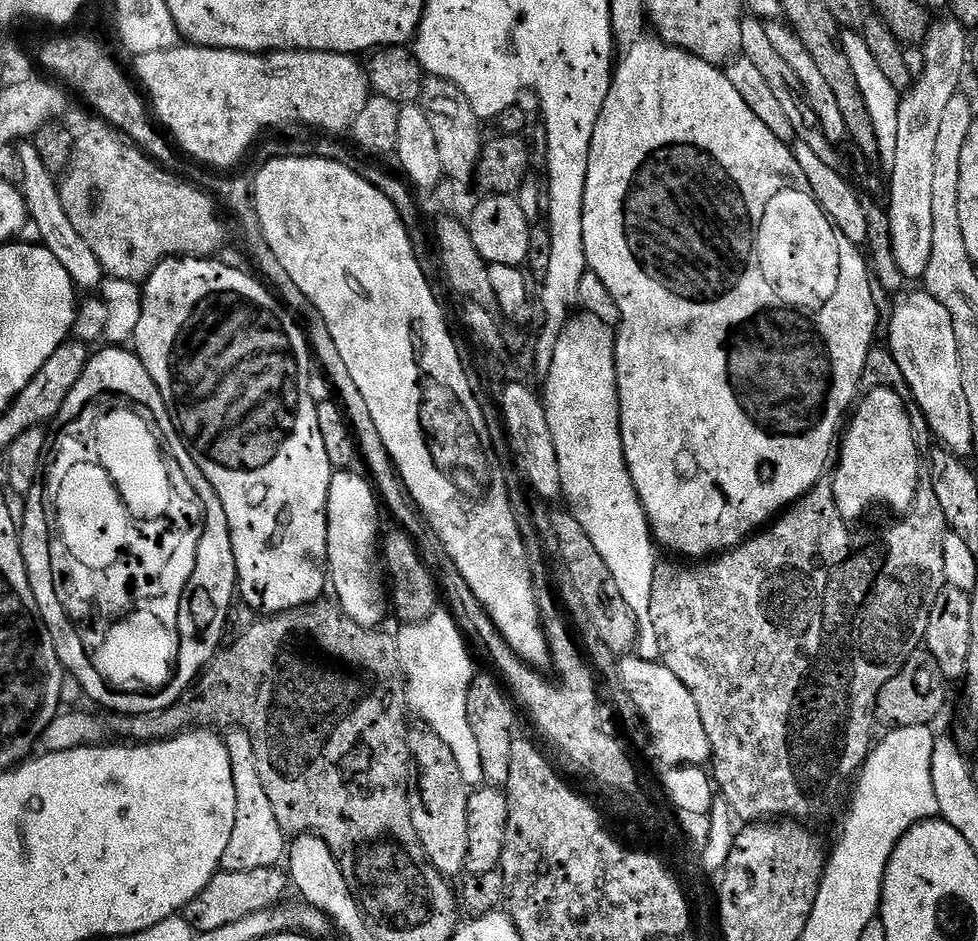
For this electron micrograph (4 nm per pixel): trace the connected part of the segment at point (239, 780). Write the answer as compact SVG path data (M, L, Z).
M233 727L224 736L224 744L228 747L230 770L234 774L236 817L234 834L230 834L230 842L226 846L226 854L222 854L220 867L225 872L275 868L286 856L286 834L282 826L278 826L278 818L274 818L274 806L270 806L270 797L262 786L262 778L258 774L258 758L254 754L254 742L247 730Z

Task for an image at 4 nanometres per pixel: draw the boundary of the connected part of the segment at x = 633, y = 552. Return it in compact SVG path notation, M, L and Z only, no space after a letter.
M581 311L573 315L567 325L562 330L558 338L558 346L554 346L554 362L550 362L550 374L547 380L543 381L542 399L546 410L546 422L550 422L550 438L554 438L554 450L558 450L558 470L562 474L562 497L567 511L572 513L572 517L590 534L590 542L594 542L598 554L602 554L602 562L610 566L610 574L614 574L614 582L618 582L618 590L622 590L622 598L626 598L626 606L636 615L636 620L640 624L640 636L636 640L635 651L643 660L659 660L658 638L654 634L654 622L650 622L650 590L654 586L654 570L658 563L657 545L652 539L652 528L648 524L648 515L638 498L638 494L630 486L632 479L626 466L626 454L622 450L622 434L620 433L620 403L618 402L618 382L616 381L616 334L613 325L602 322L602 318L594 318L588 312Z

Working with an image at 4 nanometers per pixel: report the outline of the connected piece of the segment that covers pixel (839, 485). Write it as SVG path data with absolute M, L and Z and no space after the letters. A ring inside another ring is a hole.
M886 387L869 389L857 403L847 425L849 428L843 433L842 448L839 447L836 460L838 466L831 479L832 493L844 520L855 522L876 503L891 506L902 516L911 510L922 469L912 420L904 403L905 397Z

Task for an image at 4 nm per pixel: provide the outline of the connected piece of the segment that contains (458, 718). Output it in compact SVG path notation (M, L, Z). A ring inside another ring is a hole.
M437 610L416 624L404 624L401 629L400 633L395 633L394 639L404 667L409 709L420 719L417 721L423 727L434 730L434 734L438 734L438 738L450 747L450 754L454 754L454 762L458 762L458 770L462 770L464 775L464 783L469 786L483 785L478 741L466 718L466 694L472 685L474 669L473 653L463 632L447 610Z

